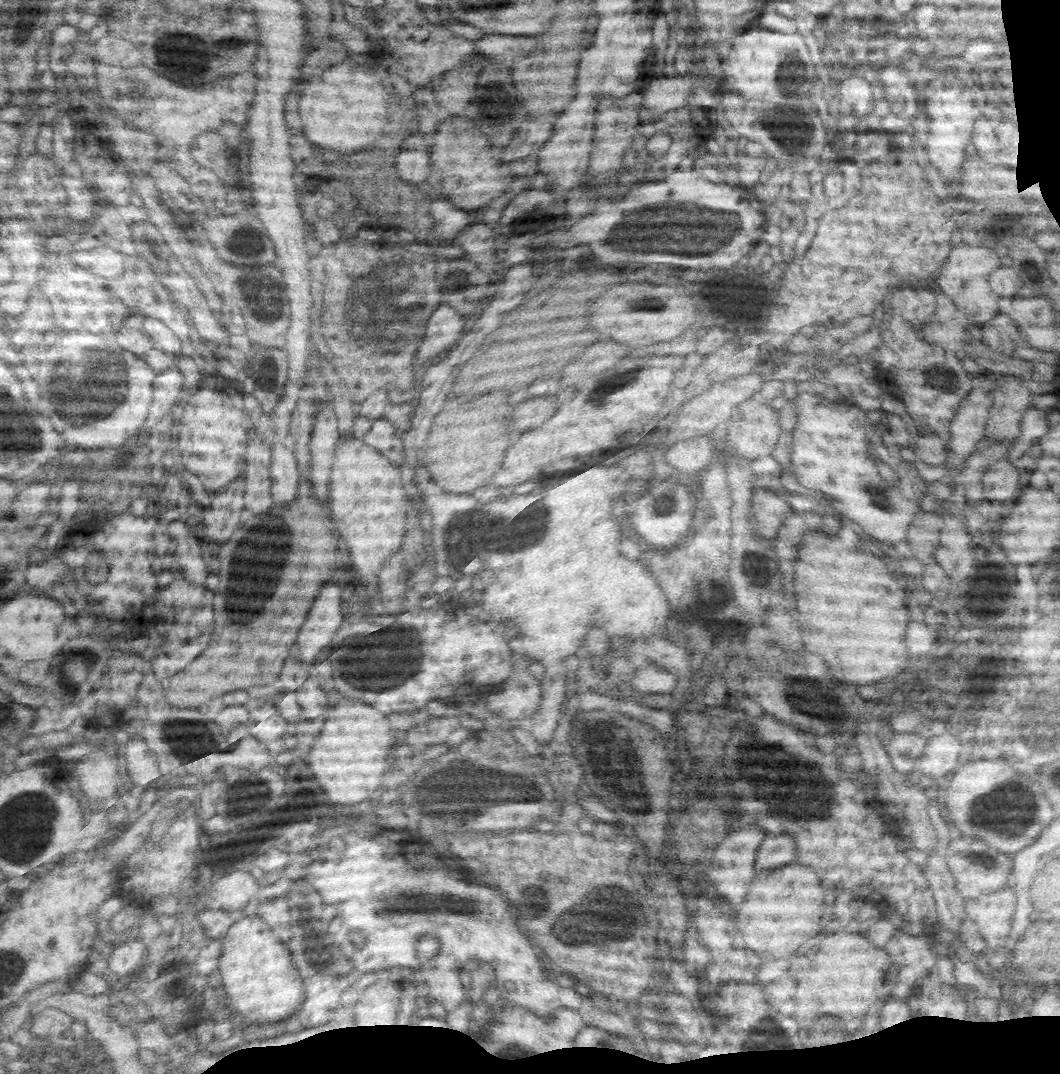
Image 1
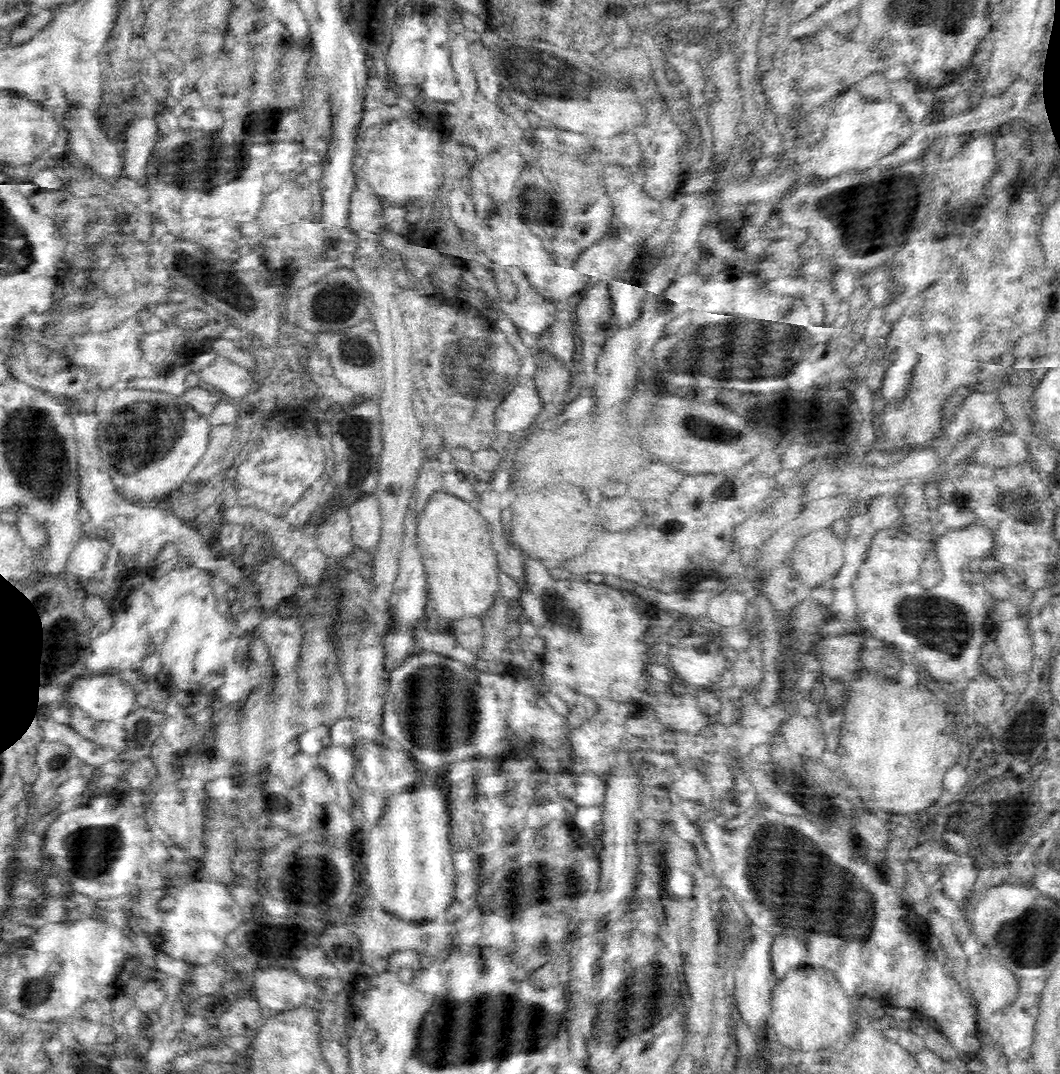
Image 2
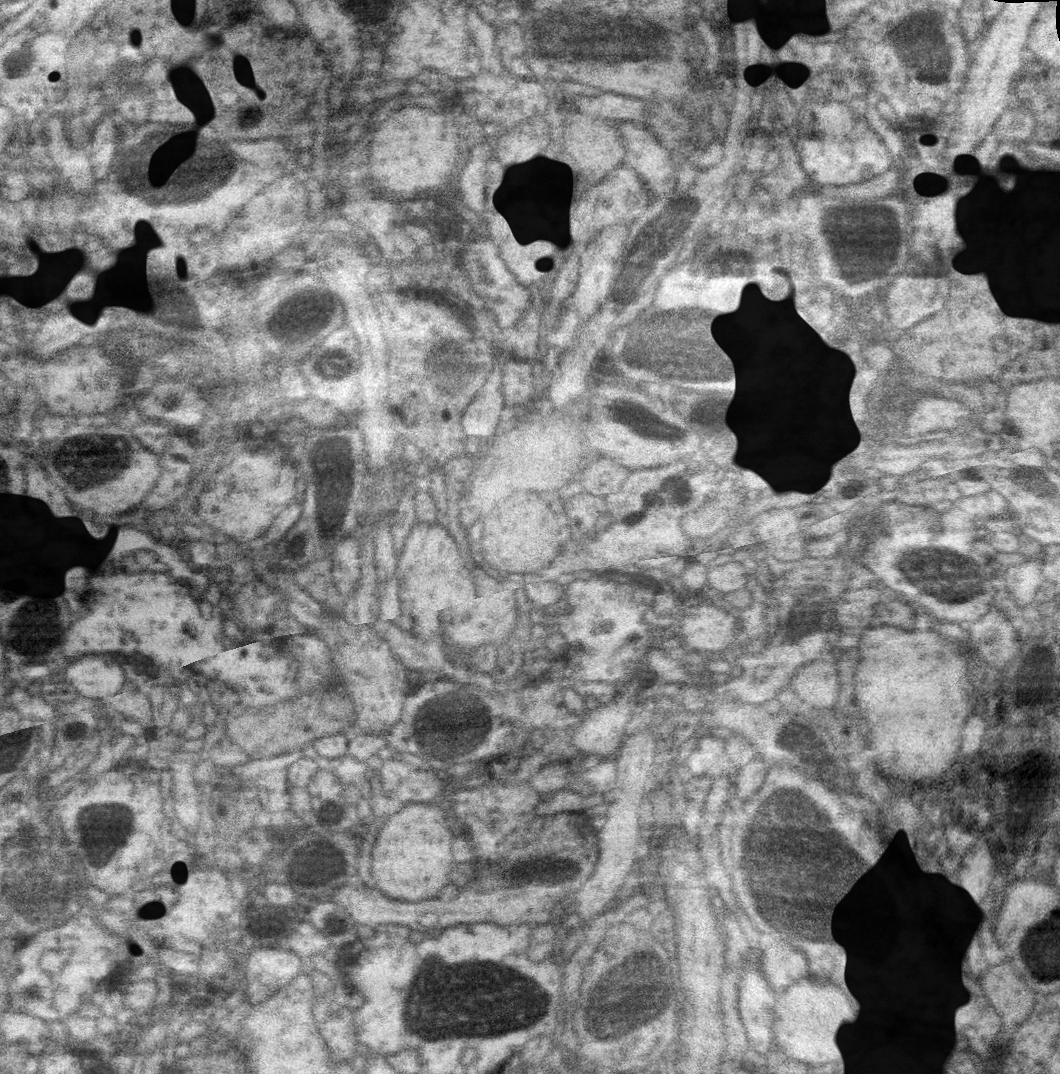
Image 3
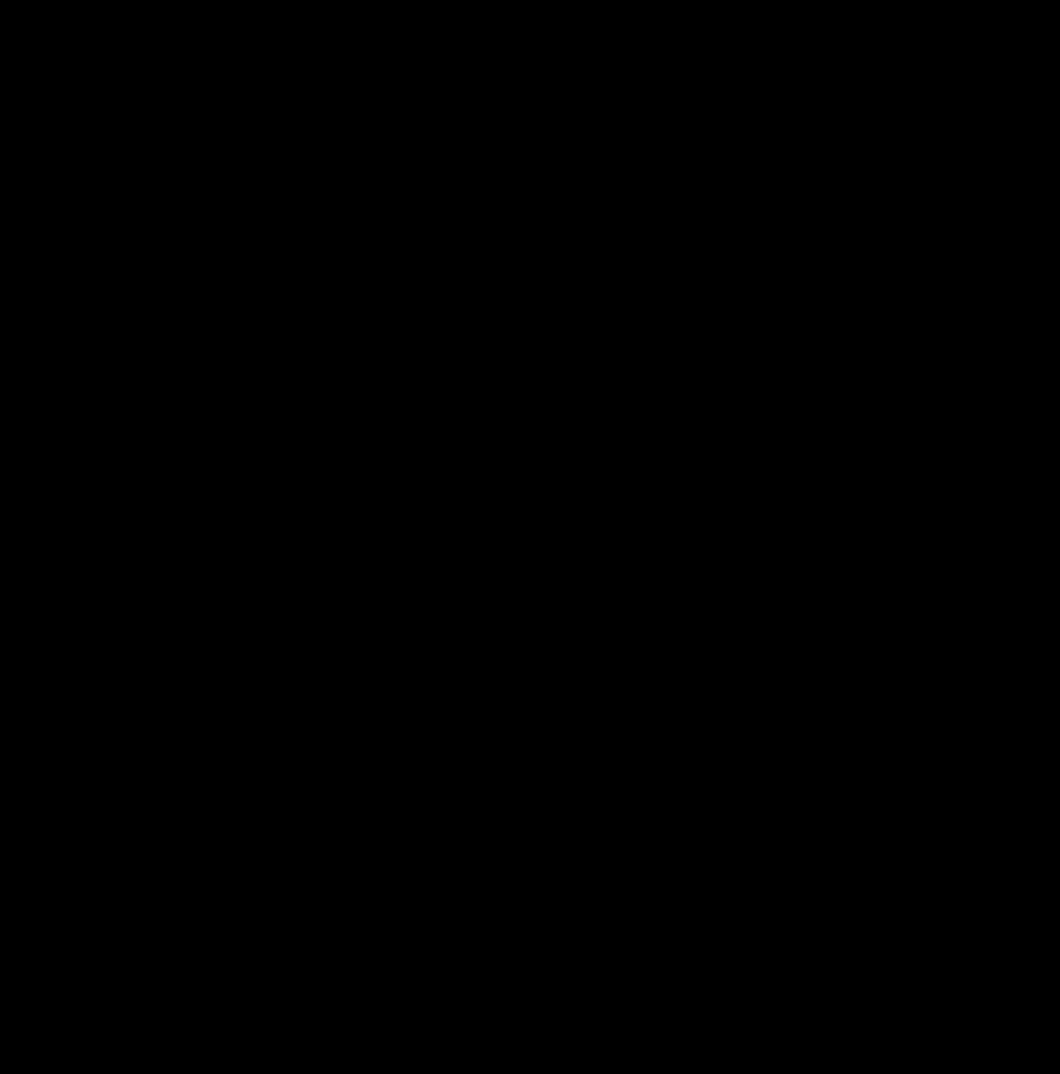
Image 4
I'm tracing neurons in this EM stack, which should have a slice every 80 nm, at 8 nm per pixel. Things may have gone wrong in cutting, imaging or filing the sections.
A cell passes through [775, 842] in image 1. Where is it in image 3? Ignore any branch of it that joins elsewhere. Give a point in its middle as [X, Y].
[781, 963]

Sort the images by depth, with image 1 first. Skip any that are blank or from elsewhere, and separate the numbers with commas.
1, 2, 3

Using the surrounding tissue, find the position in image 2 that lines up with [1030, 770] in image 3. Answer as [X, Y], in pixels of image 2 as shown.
[1010, 813]

